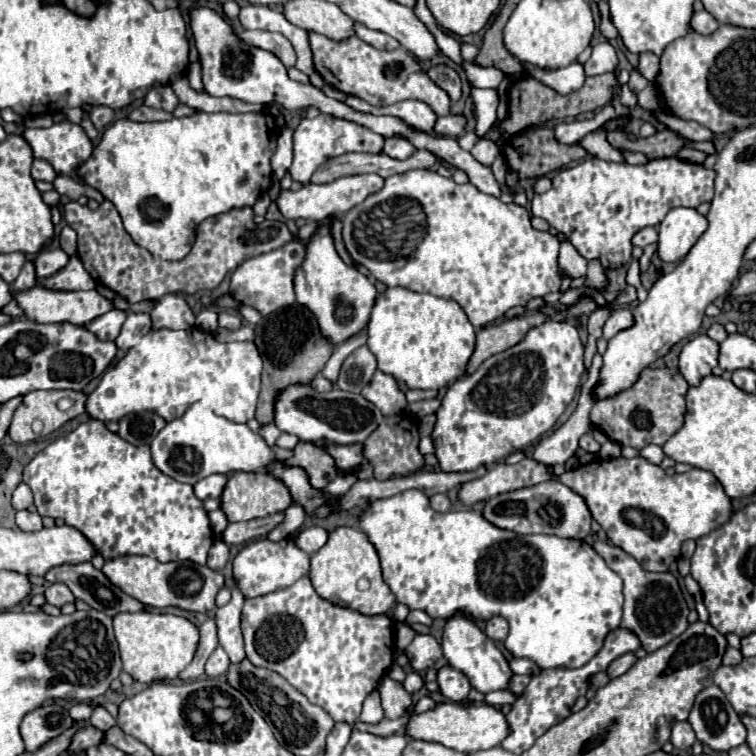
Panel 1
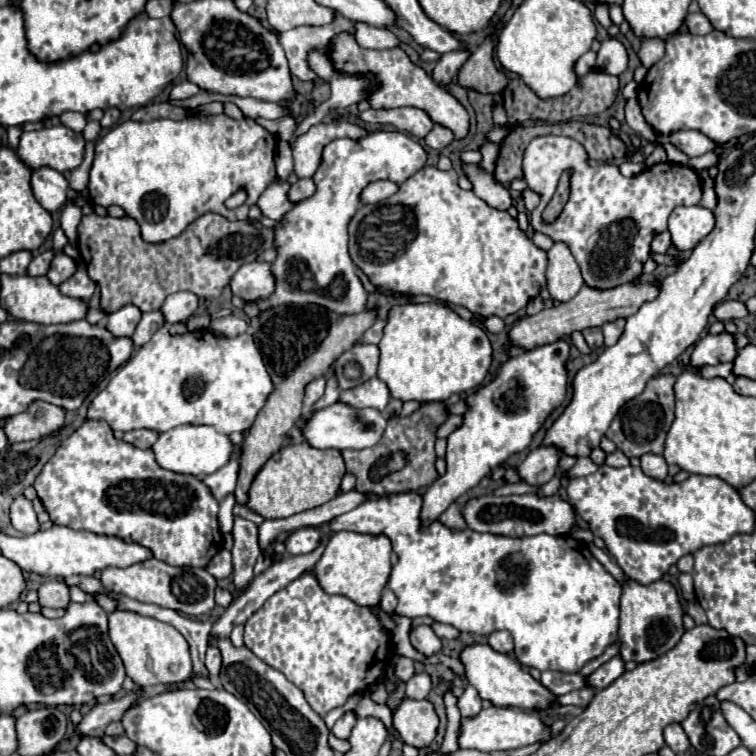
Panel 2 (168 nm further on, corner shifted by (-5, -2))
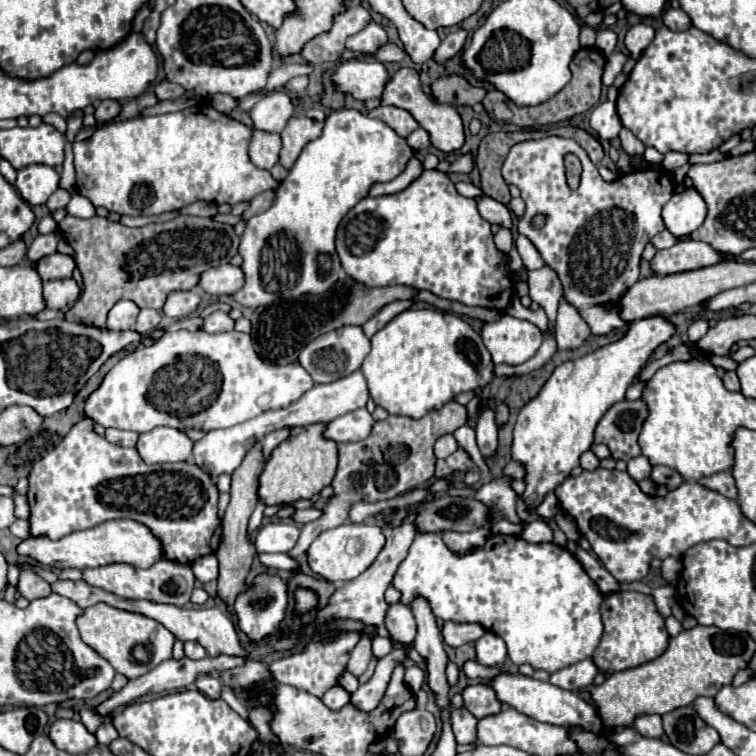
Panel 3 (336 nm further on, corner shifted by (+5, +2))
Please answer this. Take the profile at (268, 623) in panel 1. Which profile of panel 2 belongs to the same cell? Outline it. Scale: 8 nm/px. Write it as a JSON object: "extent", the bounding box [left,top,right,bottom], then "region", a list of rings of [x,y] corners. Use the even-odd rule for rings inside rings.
{"extent":[244,574,392,718],"region":[[[312,574],[290,582],[246,620],[244,644],[296,684],[310,708],[322,718],[332,708],[342,706],[350,694],[380,682],[392,660],[390,636],[378,618],[346,596],[326,594]]]}

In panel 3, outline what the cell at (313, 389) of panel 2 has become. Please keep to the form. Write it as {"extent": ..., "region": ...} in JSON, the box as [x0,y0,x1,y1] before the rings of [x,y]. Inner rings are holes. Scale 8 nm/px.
{"extent":[84,330,314,434],"region":[[[204,330],[188,332],[166,332],[158,342],[152,346],[142,346],[128,352],[102,380],[98,390],[94,390],[84,404],[84,412],[96,424],[104,428],[118,428],[118,430],[134,430],[138,434],[148,432],[156,426],[170,426],[180,430],[216,430],[236,426],[246,422],[266,410],[286,408],[296,402],[306,390],[314,386],[314,380],[302,366],[288,364],[288,366],[274,366],[264,364],[252,348],[252,340],[248,334],[242,332],[220,332],[208,334]]]}

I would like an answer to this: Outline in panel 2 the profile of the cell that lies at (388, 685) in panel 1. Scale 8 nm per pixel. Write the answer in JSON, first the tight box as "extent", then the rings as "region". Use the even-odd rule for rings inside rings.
{"extent":[394,698,438,750],"region":[[[404,698],[400,708],[394,712],[394,728],[402,736],[404,744],[414,746],[418,750],[428,748],[436,738],[438,716],[434,706],[428,700],[410,700]]]}

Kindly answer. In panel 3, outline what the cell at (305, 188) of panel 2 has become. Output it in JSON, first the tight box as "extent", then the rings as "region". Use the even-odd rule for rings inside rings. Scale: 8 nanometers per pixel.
{"extent":[242,190,274,220],"region":[[[266,190],[266,192],[258,194],[256,198],[252,198],[250,208],[242,214],[242,218],[244,218],[244,220],[248,220],[250,216],[254,216],[254,214],[260,214],[260,212],[268,210],[268,208],[270,208],[270,202],[274,202],[274,190]]]}

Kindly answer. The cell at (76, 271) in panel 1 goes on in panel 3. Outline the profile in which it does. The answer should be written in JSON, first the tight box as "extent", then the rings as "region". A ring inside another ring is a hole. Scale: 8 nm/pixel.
{"extent":[44,278,80,308],"region":[[[74,278],[44,282],[44,298],[48,308],[72,306],[80,296],[80,286]]]}

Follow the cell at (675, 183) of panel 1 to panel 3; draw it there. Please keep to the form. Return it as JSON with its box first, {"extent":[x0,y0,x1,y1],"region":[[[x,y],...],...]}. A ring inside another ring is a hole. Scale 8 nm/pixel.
{"extent":[502,136,676,336],"region":[[[546,136],[546,138],[540,138],[540,140],[526,140],[526,142],[514,144],[510,148],[508,158],[504,160],[502,176],[508,184],[514,184],[514,186],[520,188],[520,194],[526,202],[526,212],[518,222],[518,232],[532,240],[532,244],[542,254],[544,262],[558,272],[562,286],[570,288],[570,290],[566,290],[566,298],[572,306],[576,306],[580,310],[580,316],[586,320],[592,334],[594,336],[606,336],[612,330],[624,328],[626,322],[620,320],[616,302],[622,296],[624,288],[632,286],[638,280],[638,276],[640,276],[640,256],[642,256],[644,246],[648,244],[648,240],[652,236],[656,236],[658,232],[664,230],[660,210],[676,192],[676,186],[674,186],[674,180],[672,180],[670,172],[664,170],[664,168],[648,166],[648,168],[634,170],[630,174],[622,174],[614,182],[606,182],[600,176],[596,164],[592,164],[588,154],[582,150],[582,146],[578,146],[578,142],[574,142],[572,138]],[[568,152],[576,154],[582,162],[580,186],[576,190],[568,188],[566,176],[564,176],[562,156],[568,154]],[[536,214],[546,214],[548,216],[546,226],[540,228],[540,230],[530,226],[530,220]]]}

